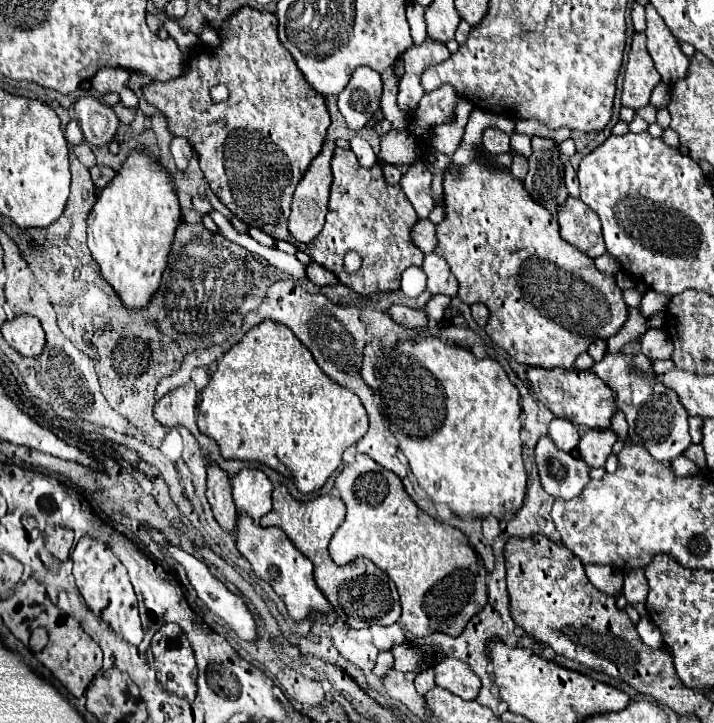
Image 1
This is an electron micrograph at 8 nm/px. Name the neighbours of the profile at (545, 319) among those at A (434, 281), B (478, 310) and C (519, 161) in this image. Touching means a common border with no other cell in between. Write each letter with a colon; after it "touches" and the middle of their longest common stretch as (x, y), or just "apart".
A: touches (449, 269)
B: touches (485, 307)
C: touches (515, 176)

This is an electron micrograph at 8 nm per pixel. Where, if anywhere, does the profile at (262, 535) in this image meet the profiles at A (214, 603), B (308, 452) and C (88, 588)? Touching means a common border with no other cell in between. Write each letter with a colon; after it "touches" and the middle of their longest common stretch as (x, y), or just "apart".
A: apart
B: apart
C: apart

